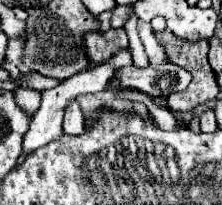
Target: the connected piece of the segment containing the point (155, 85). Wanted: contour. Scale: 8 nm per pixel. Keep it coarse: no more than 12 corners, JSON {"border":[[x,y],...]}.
{"border":[[171,62],[117,70],[123,88],[151,98],[183,92],[191,74]]}

